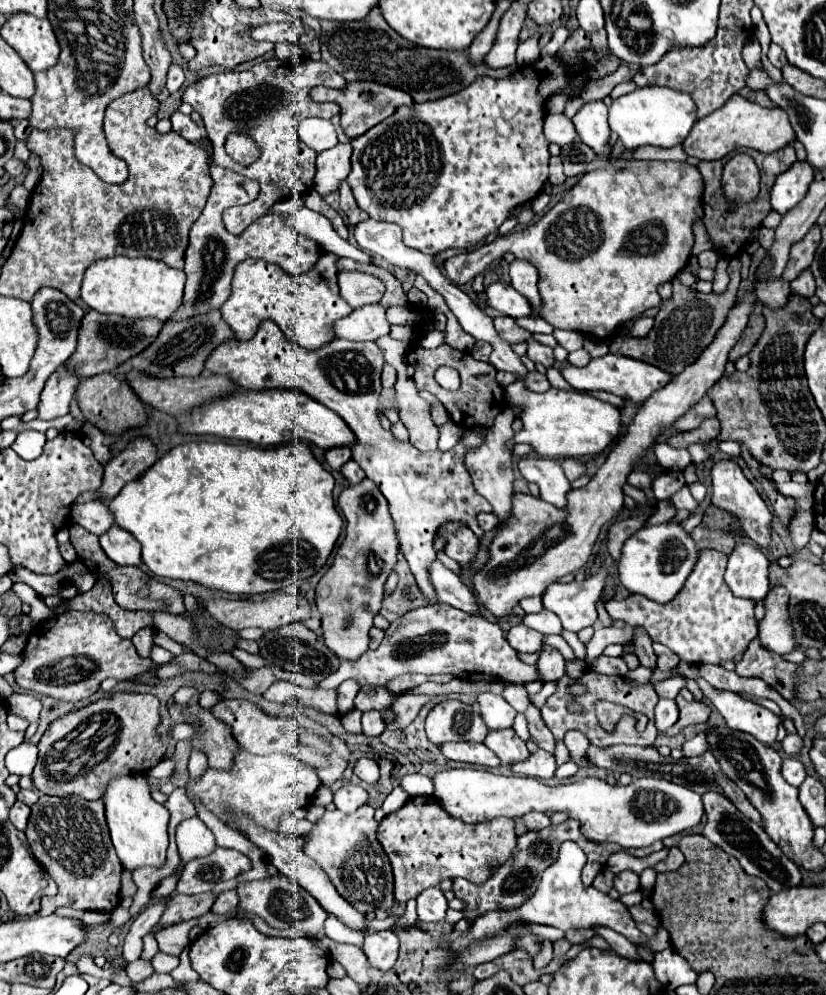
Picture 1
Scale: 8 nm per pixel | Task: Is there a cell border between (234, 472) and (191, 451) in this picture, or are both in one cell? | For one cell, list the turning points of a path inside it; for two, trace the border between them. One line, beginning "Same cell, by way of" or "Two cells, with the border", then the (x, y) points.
Same cell, by way of (213, 460)

